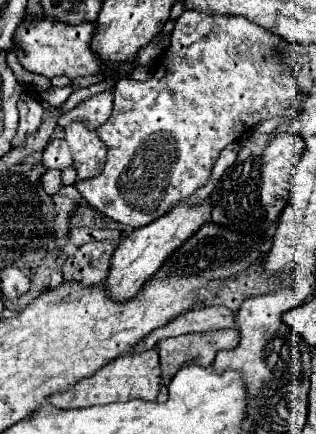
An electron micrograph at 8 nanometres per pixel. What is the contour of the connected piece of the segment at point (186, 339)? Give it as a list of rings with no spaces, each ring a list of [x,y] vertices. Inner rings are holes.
[[[234,328],[214,330],[204,334],[184,334],[184,336],[160,340],[158,352],[160,352],[160,364],[162,364],[162,388],[158,394],[158,402],[168,400],[166,386],[170,384],[172,376],[180,368],[188,364],[210,366],[218,350],[234,350],[238,342],[240,342],[240,334]]]

